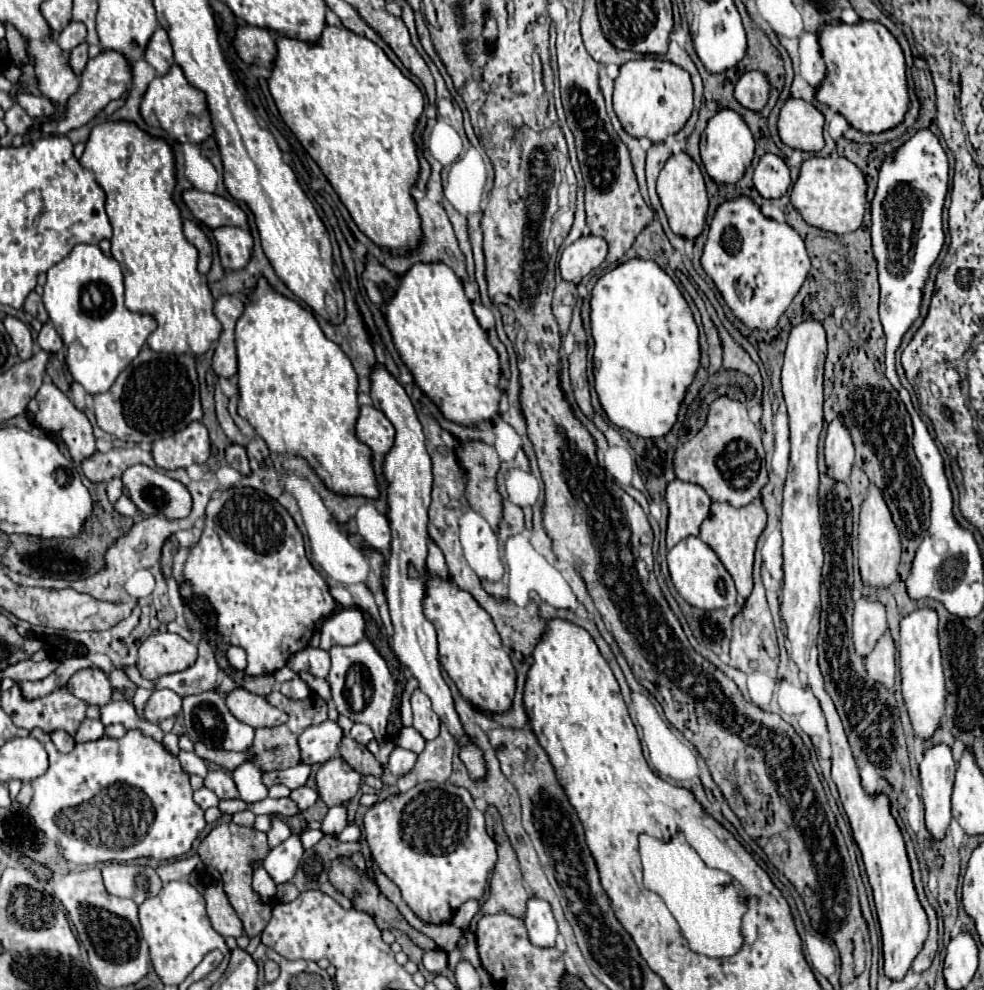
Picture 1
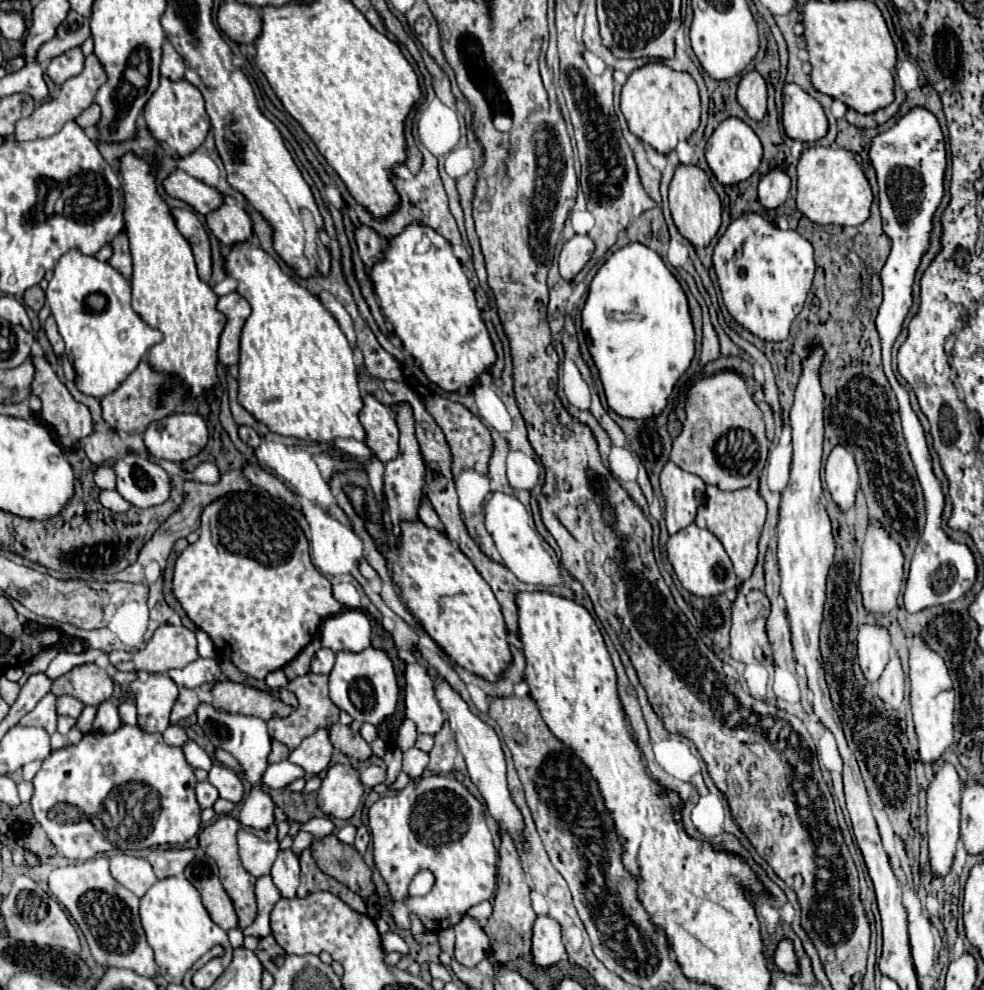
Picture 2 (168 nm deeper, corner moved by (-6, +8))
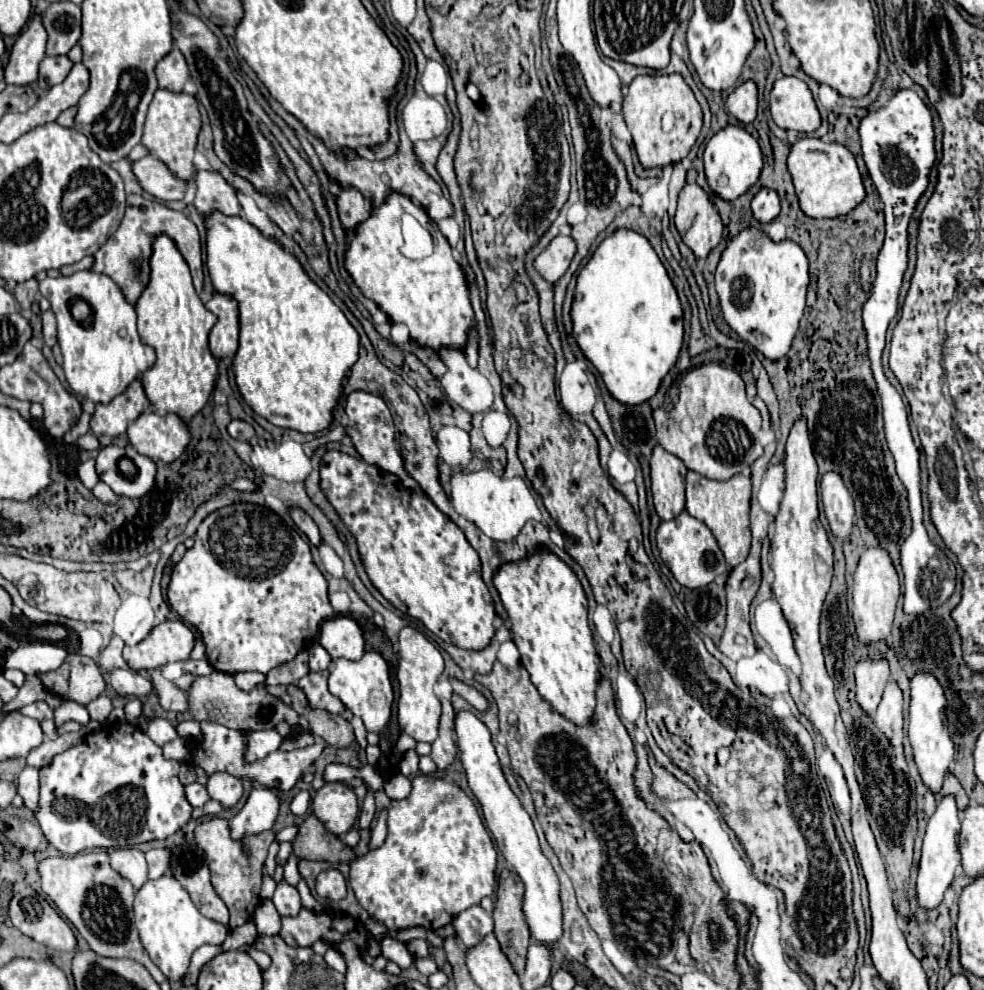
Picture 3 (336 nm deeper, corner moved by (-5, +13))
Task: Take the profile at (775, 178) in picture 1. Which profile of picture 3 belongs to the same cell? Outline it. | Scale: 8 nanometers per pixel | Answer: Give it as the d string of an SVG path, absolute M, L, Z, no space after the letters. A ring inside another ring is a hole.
M762 188L752 198L752 212L760 222L770 222L780 214L780 198L772 188Z

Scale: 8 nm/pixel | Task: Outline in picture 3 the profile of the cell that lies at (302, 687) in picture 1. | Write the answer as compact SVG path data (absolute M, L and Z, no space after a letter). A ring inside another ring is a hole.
M240 672L234 678L236 678L236 686L242 690L252 690L254 686L266 682L266 676L260 672Z

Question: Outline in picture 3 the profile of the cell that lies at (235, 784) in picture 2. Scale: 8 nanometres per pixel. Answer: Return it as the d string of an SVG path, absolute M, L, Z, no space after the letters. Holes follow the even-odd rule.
M214 772L210 778L208 778L208 794L210 798L222 802L222 806L234 806L240 798L242 798L242 782L228 774L228 772Z

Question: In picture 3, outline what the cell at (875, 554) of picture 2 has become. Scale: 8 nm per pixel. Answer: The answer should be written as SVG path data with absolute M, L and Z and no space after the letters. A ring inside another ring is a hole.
M866 548L860 556L860 562L858 562L858 568L854 574L854 614L852 614L852 618L856 624L856 632L860 636L860 642L878 642L878 640L884 640L890 636L894 610L896 610L894 600L898 600L898 598L900 598L900 578L892 564L892 558L888 556L888 552L884 548Z

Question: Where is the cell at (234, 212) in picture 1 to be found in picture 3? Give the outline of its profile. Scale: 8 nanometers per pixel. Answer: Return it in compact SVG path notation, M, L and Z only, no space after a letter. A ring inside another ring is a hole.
M144 156L136 160L134 174L140 180L142 188L162 202L182 200L186 190L190 188L188 180L172 176L172 172L168 172L168 168L164 168L164 162L156 160L156 156Z

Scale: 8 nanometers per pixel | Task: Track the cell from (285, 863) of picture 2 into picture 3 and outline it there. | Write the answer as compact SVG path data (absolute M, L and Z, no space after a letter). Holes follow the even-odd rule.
M284 878L276 886L272 902L274 902L280 916L296 916L300 912L300 908L302 908L300 894L298 894L296 886L288 884Z

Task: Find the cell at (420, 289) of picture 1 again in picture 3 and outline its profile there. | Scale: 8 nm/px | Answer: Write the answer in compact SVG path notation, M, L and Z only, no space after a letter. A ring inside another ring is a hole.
M392 192L388 200L380 208L374 208L372 216L358 230L354 230L350 248L346 252L346 270L362 294L374 300L378 308L388 314L390 322L408 326L410 338L416 344L434 352L440 348L466 348L468 330L474 324L474 310L470 304L464 272L454 260L452 248L440 234L436 222L430 220L424 208L414 204L410 198ZM406 212L412 214L432 234L434 252L426 258L412 260L400 252L404 246L400 220Z

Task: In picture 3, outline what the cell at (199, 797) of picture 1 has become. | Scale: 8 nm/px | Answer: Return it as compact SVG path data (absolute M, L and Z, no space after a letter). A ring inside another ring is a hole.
M194 782L194 784L186 786L186 798L192 806L204 806L210 800L206 786L200 784L200 782Z

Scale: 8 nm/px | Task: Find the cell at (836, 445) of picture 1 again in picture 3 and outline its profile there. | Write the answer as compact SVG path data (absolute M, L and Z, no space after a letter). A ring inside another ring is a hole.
M826 472L820 482L820 492L832 532L838 538L846 538L854 526L854 504L844 478L838 472Z

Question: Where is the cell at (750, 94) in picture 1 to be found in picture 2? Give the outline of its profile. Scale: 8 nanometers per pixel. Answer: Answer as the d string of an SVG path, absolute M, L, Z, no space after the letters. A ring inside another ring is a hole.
M749 71L747 75L743 75L737 89L737 101L751 119L761 121L765 117L767 85L765 85L765 79L757 71Z

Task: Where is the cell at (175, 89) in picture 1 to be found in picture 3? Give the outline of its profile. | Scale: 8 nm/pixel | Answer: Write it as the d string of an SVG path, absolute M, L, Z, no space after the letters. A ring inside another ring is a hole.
M158 88L154 94L154 100L150 102L150 108L148 108L142 144L150 150L150 154L160 158L176 176L190 180L196 136L200 132L200 126L202 126L200 110L198 110L198 102L192 94L168 92L164 88Z

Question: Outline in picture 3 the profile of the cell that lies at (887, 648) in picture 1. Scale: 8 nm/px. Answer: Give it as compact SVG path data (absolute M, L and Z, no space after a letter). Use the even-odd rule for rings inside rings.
M888 680L884 688L884 696L878 704L878 710L874 714L876 726L890 738L892 744L902 742L902 726L904 726L904 716L902 716L902 690L896 680Z

